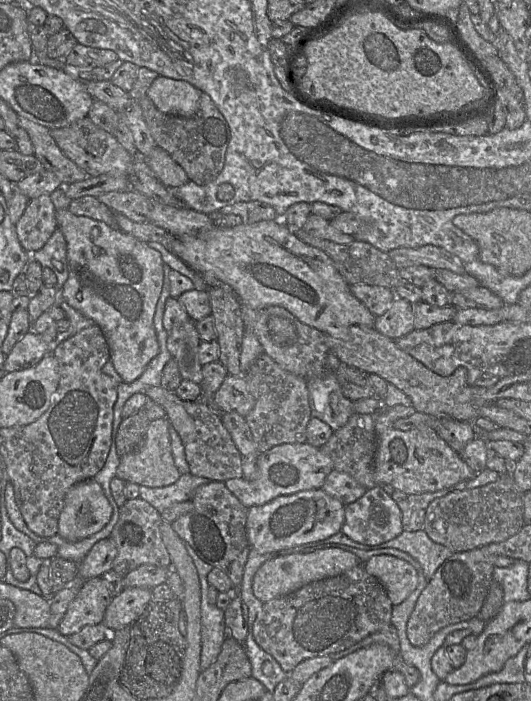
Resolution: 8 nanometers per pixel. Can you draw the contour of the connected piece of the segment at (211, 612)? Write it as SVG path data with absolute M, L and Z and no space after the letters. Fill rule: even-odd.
M187 546L187 550L196 566L201 585L200 668L203 671L215 662L221 652L222 644L227 637L227 628L224 623L224 611L216 604L211 604L208 599L207 576L213 566L203 561L189 546Z

